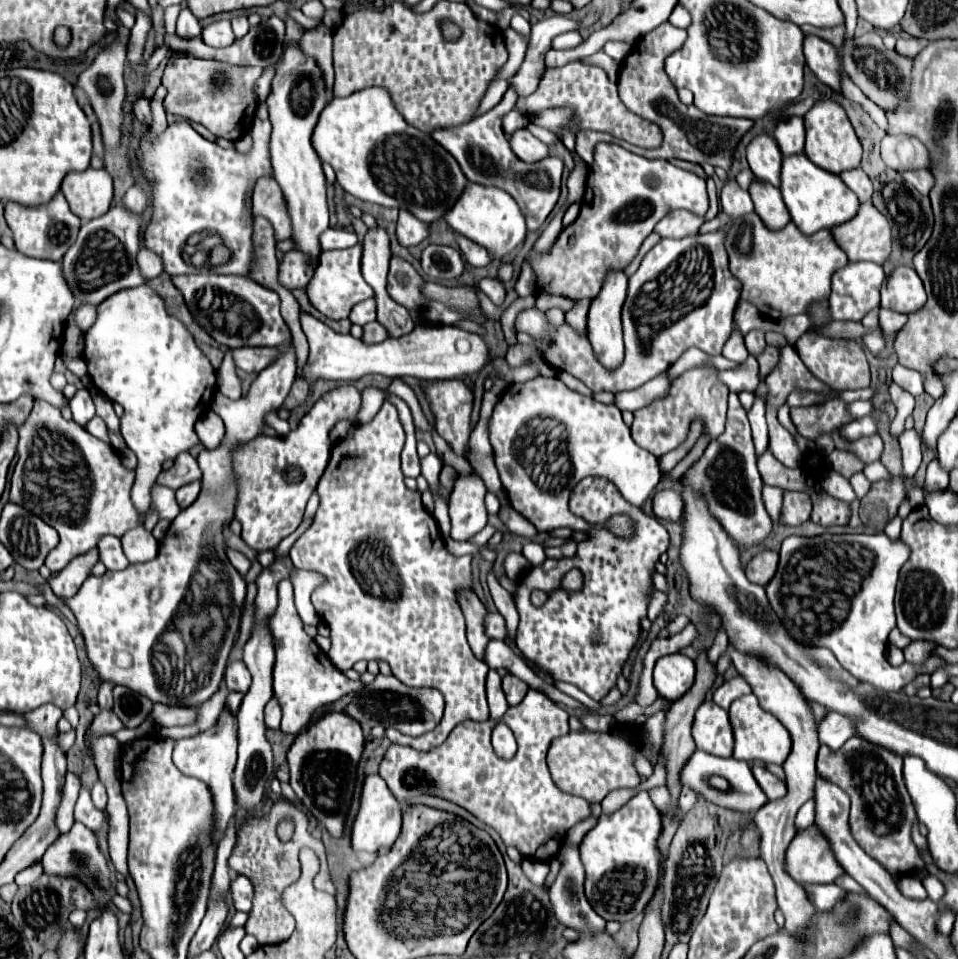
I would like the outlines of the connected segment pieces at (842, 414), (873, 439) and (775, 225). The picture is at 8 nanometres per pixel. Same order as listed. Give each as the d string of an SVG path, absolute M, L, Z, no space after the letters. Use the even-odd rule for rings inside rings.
M829 399L823 405L791 409L791 419L800 435L815 441L821 433L829 433L849 420L847 404Z
M833 431L833 441L837 449L847 449L851 453L855 453L863 463L871 463L875 459L881 457L883 451L883 441L879 435L871 435L871 437L863 437L851 445L837 445L837 431Z
M753 181L749 187L749 195L755 203L755 213L763 219L763 223L769 229L783 229L789 221L791 215L787 215L787 205L783 203L781 191L769 183Z

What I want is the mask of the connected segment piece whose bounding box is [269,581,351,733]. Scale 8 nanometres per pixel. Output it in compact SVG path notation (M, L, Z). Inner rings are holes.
M291 581L279 583L279 607L269 621L271 621L269 627L275 637L275 655L277 655L273 667L273 691L283 709L281 731L299 733L311 723L317 711L351 693L351 679L347 679L339 669L335 669L329 657L321 651L321 647L305 633L293 603Z

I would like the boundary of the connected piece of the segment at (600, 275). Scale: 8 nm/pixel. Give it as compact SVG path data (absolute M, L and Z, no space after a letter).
M599 143L595 147L593 165L589 165L587 187L585 187L579 217L569 227L565 227L561 231L553 249L547 255L537 257L533 251L529 253L529 259L531 259L533 269L537 273L539 291L563 295L563 297L569 297L573 301L583 299L583 297L593 299L601 289L605 273L609 269L625 269L629 265L629 261L637 255L645 237L655 229L655 225L669 211L689 209L697 215L705 215L707 207L709 207L709 199L707 199L705 179L697 177L695 173L679 169L679 167L671 165L669 161L645 159L641 155L635 155L635 153L619 147L617 143Z

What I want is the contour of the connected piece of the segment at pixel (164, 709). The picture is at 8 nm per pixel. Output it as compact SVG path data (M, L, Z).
M155 703L151 717L159 727L173 727L173 725L191 725L197 721L199 707L177 707L177 705L163 705Z

